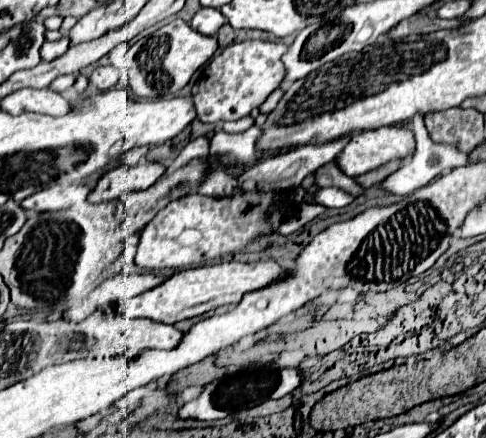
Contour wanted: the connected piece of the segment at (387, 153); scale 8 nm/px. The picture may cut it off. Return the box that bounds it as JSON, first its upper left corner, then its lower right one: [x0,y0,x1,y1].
[338,123,416,177]

